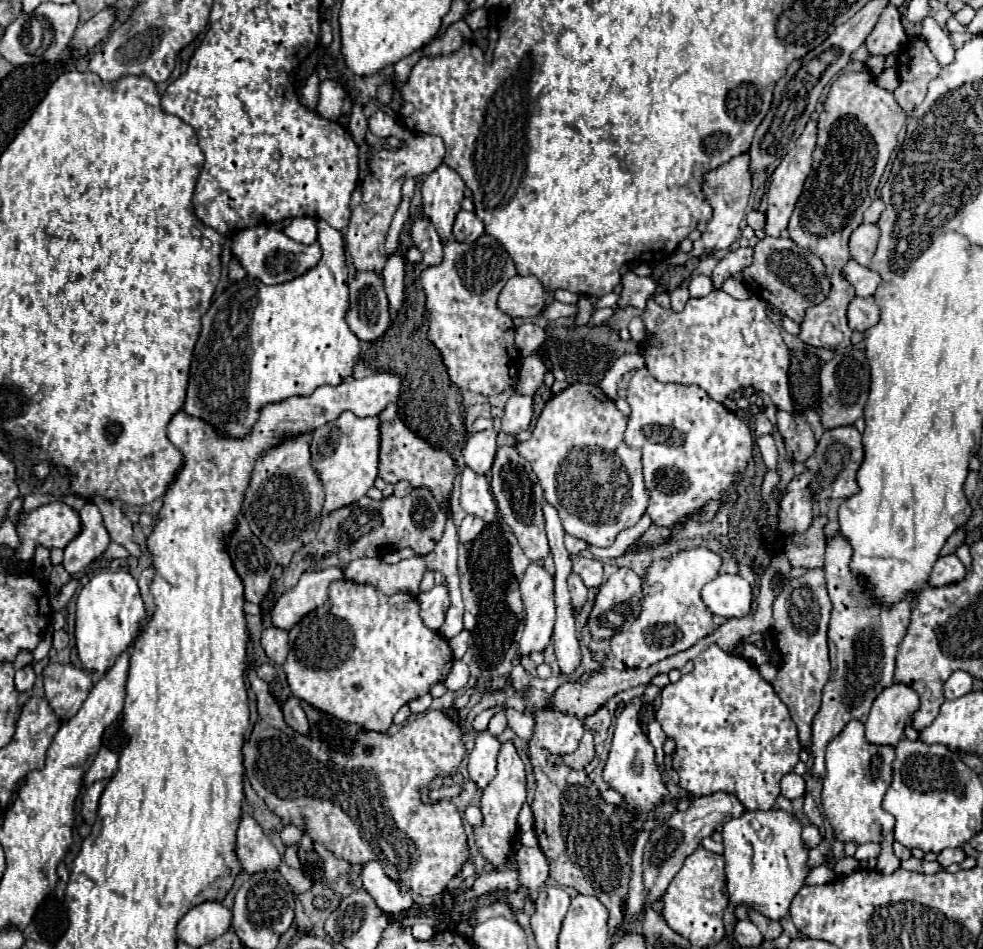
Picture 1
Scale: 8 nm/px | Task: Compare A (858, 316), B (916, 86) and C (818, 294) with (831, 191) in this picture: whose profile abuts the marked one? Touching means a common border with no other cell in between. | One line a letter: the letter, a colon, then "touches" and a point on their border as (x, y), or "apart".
A: touches (846, 314)
B: touches (899, 103)
C: touches (824, 273)

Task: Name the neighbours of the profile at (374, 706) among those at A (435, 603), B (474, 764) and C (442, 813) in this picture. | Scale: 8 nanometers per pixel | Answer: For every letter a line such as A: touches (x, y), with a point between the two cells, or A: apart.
A: touches (421, 617)
B: apart
C: touches (377, 730)

